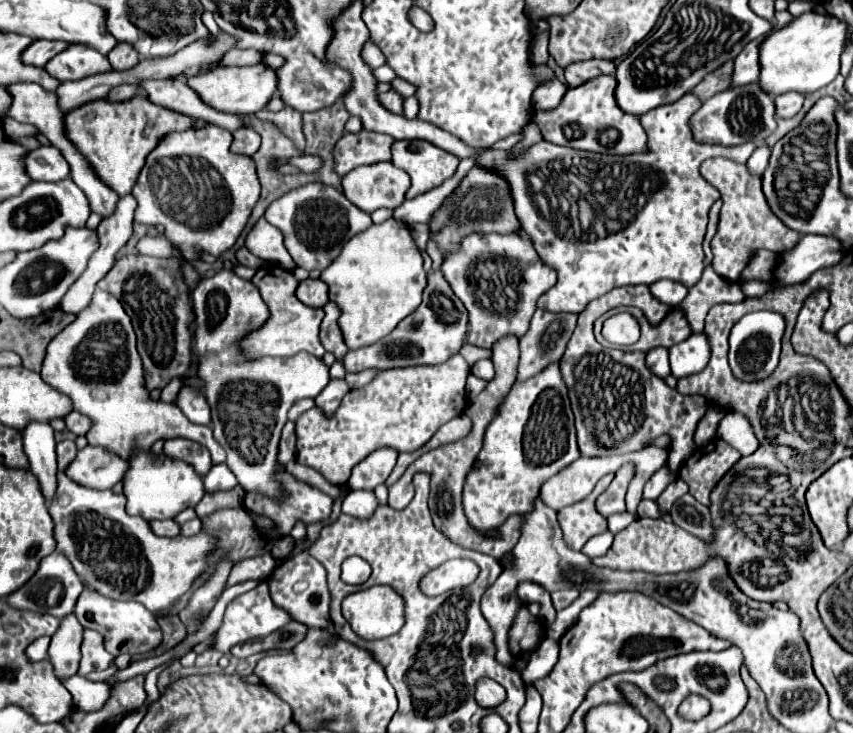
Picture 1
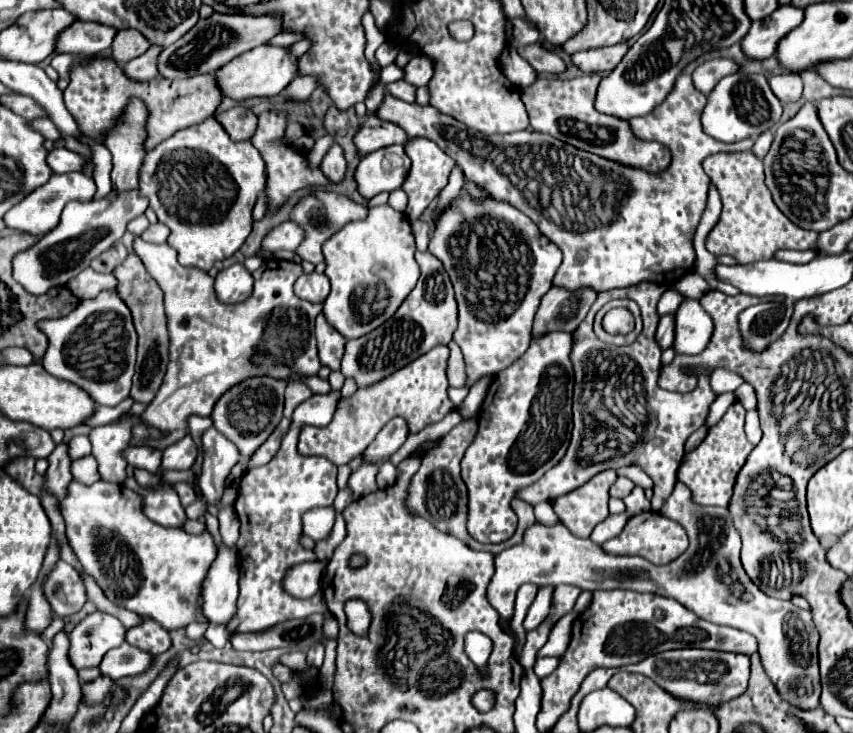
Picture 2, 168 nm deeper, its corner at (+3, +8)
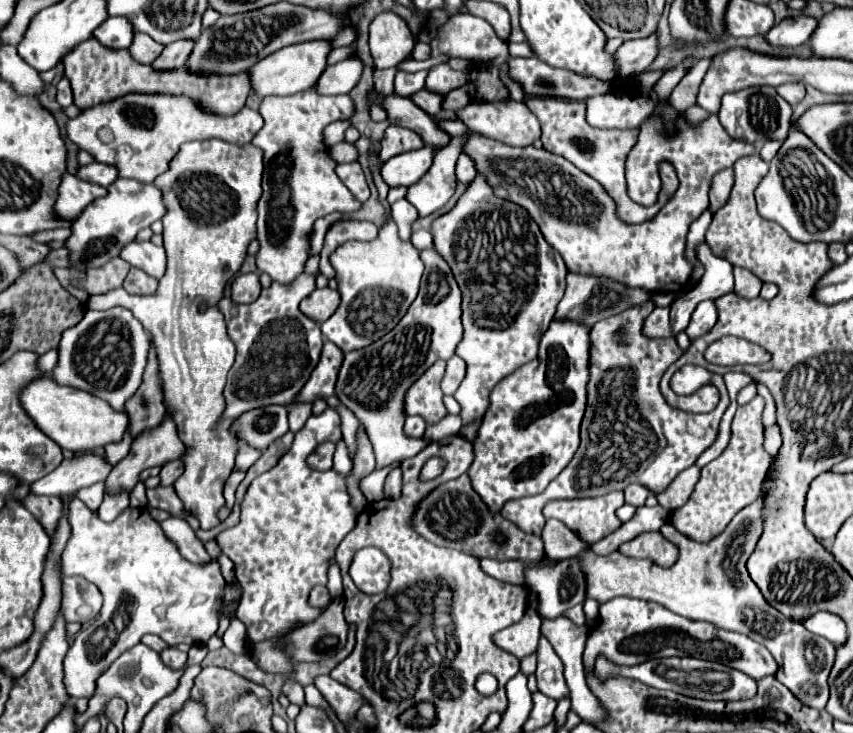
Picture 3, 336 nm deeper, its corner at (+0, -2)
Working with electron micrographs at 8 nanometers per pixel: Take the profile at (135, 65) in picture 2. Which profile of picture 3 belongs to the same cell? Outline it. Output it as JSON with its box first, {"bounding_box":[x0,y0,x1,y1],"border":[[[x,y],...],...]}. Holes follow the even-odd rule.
{"bounding_box":[151,40,193,70],"border":[[[179,40],[175,44],[169,44],[163,48],[161,56],[157,56],[153,60],[151,66],[155,70],[177,70],[185,64],[187,52],[191,52],[191,48],[193,48],[193,42],[189,42],[189,40]]]}

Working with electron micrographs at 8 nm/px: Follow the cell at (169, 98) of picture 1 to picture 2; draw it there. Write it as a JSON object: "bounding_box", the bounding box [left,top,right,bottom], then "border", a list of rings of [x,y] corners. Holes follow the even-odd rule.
{"bounding_box":[52,54,78,90],"border":[[[56,54],[56,56],[54,56],[52,68],[60,74],[60,80],[58,80],[60,90],[64,90],[64,88],[68,86],[68,82],[70,82],[68,72],[70,72],[70,68],[76,64],[76,60],[78,60],[78,54]]]}

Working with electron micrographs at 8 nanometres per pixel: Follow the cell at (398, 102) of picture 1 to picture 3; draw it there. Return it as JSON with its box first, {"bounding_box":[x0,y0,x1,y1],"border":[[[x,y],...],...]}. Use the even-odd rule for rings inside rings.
{"bounding_box":[409,90,443,116],"border":[[[419,90],[419,92],[411,94],[409,98],[413,100],[413,104],[417,104],[419,108],[423,108],[429,116],[435,116],[441,110],[443,96],[439,96],[439,94],[433,94],[433,92],[427,92],[427,90]]]}

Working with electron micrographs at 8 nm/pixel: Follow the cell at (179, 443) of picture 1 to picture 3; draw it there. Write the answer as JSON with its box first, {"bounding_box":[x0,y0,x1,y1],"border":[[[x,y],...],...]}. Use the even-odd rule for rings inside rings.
{"bounding_box":[161,460,183,486],"border":[[[173,460],[173,462],[167,462],[163,468],[161,468],[161,484],[163,486],[171,486],[179,476],[183,474],[183,460]]]}

